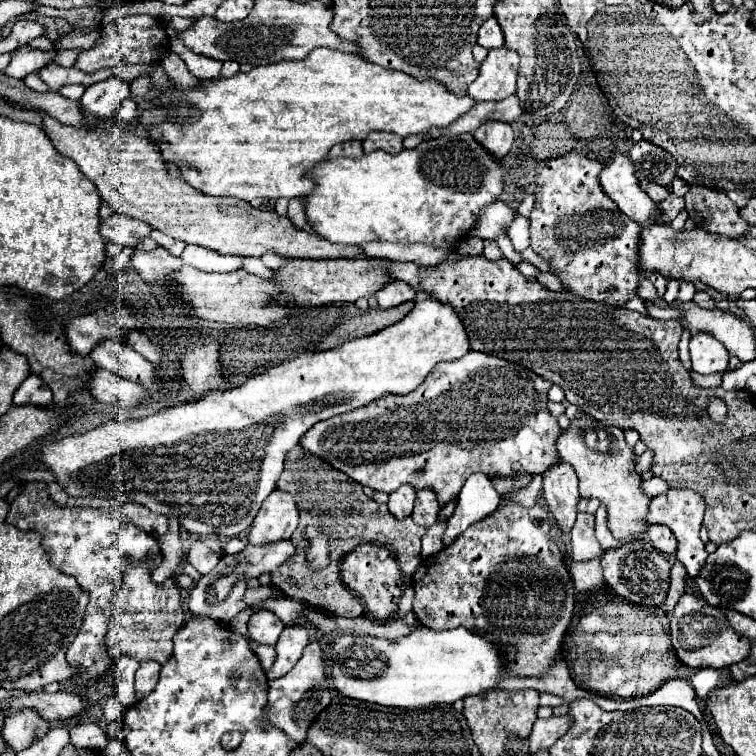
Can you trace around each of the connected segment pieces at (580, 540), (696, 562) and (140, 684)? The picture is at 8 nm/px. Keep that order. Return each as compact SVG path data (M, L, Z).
M579 512L569 538L571 538L571 556L575 562L599 558L603 554L603 548L597 544L597 538L595 538L593 514Z
M669 490L663 496L657 496L655 500L651 500L649 512L647 512L647 522L649 524L665 524L673 530L675 538L679 540L679 550L675 552L675 556L685 566L685 570L691 578L699 576L699 572L701 572L701 568L703 568L703 564L709 556L707 550L705 550L705 544L699 538L703 512L705 512L703 498L695 492L691 492L691 490Z
M141 662L139 670L135 672L135 692L137 692L137 700L141 700L143 696L149 696L149 692L153 692L157 678L159 678L159 670L161 666L151 662Z

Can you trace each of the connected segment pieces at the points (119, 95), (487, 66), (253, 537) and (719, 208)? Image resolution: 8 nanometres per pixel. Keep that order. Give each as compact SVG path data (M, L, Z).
M111 76L103 82L89 86L81 98L81 104L91 116L99 120L109 120L117 112L119 102L127 96L129 96L129 84L119 76Z
M497 48L491 50L489 56L483 60L481 68L479 68L479 76L473 80L473 84L469 86L469 96L475 102L499 102L509 98L511 94L515 94L515 82L517 82L517 70L519 70L519 56L507 48Z
M271 492L263 502L249 532L249 544L263 546L285 540L293 534L299 522L299 510L287 492Z
M695 184L683 198L689 216L699 228L729 238L749 234L751 226L739 216L739 208L729 200L729 196L723 196L723 192Z

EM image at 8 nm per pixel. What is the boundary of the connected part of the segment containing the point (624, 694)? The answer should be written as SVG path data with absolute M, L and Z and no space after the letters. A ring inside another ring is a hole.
M607 602L603 606L597 606L595 610L591 610L589 614L581 616L579 620L575 620L575 624L571 626L571 630L565 636L563 642L563 656L567 660L569 666L569 674L571 678L577 682L577 686L581 688L581 668L591 664L587 670L587 684L589 690L605 696L605 698L641 698L647 696L651 692L655 692L657 688L661 688L669 678L683 678L689 680L695 672L689 670L687 666L679 664L679 658L675 656L673 648L671 648L671 640L669 640L669 618L661 608L643 608L643 606L635 606L629 602Z

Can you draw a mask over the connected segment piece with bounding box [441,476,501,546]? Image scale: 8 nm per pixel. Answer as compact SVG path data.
M469 476L455 512L447 520L447 528L441 536L441 542L444 546L451 544L467 526L491 516L501 502L501 496L493 488L491 480L485 476Z

